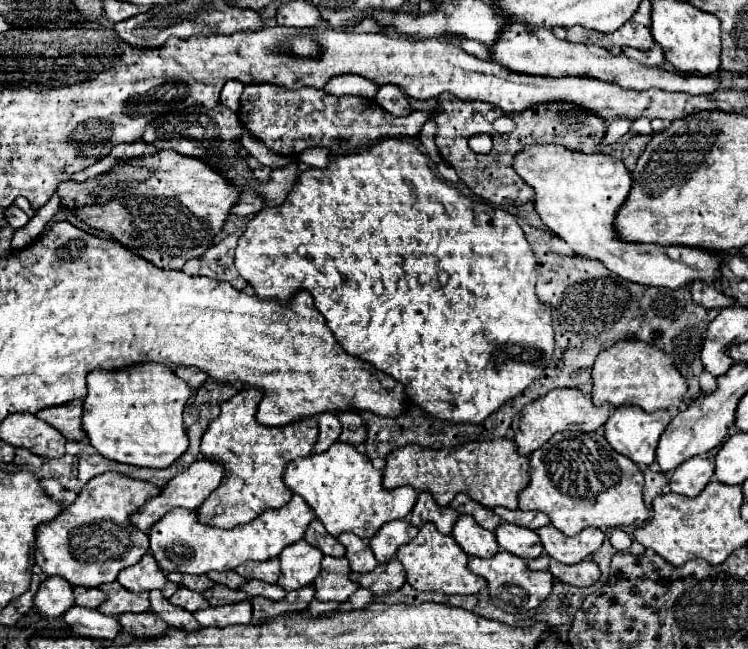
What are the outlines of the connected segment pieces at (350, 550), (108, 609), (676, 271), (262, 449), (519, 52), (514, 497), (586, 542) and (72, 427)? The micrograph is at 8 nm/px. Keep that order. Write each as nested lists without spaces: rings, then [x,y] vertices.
[[[342,533],[338,537],[338,541],[346,547],[346,557],[350,561],[352,571],[356,571],[356,573],[370,573],[378,565],[378,561],[374,559],[366,539],[356,537],[354,533]]]
[[[118,581],[104,585],[102,591],[108,595],[108,599],[98,607],[98,611],[102,611],[104,615],[118,617],[118,615],[128,613],[128,611],[144,613],[150,609],[148,593],[132,593],[132,591],[124,589]]]
[[[526,145],[514,155],[514,171],[534,189],[534,205],[542,223],[562,241],[566,241],[574,253],[602,261],[612,273],[626,281],[678,289],[694,279],[714,283],[720,275],[722,255],[694,249],[694,247],[662,247],[626,243],[618,239],[614,231],[614,217],[632,187],[630,173],[624,163],[604,153],[580,153],[564,149],[562,145]]]
[[[242,389],[230,401],[222,403],[220,415],[210,423],[202,437],[202,455],[214,459],[226,469],[226,477],[216,491],[200,505],[198,517],[202,523],[222,529],[248,523],[262,515],[266,509],[280,509],[292,499],[292,491],[282,481],[286,465],[298,457],[308,457],[318,439],[318,421],[304,419],[286,427],[258,425],[256,409],[262,399],[260,389]]]
[[[512,23],[508,25],[498,41],[490,47],[494,59],[508,67],[510,71],[526,73],[526,75],[544,75],[544,77],[562,77],[562,75],[590,75],[594,79],[602,81],[612,81],[618,83],[626,89],[634,91],[646,91],[650,87],[658,87],[662,91],[682,91],[690,95],[710,95],[718,89],[718,81],[714,77],[702,77],[702,75],[682,75],[674,71],[672,67],[648,67],[638,61],[628,59],[624,53],[620,55],[610,55],[608,49],[598,47],[598,45],[582,45],[582,43],[570,43],[570,41],[560,41],[554,37],[552,31],[540,27],[532,33],[526,31],[524,25]]]
[[[494,439],[494,441],[474,441],[458,447],[442,449],[424,449],[418,445],[406,445],[394,449],[386,457],[384,469],[384,487],[396,489],[410,485],[416,491],[432,493],[438,505],[448,505],[458,493],[470,495],[484,507],[508,507],[518,509],[518,493],[528,485],[528,467],[530,459],[522,457],[512,439]]]
[[[554,525],[540,527],[536,533],[540,535],[546,553],[564,565],[574,565],[584,561],[588,555],[598,551],[598,547],[604,541],[604,533],[594,527],[586,527],[574,537],[566,537]]]
[[[74,399],[62,407],[50,407],[36,413],[38,419],[46,421],[58,429],[68,441],[82,441],[86,433],[82,431],[82,399]]]

